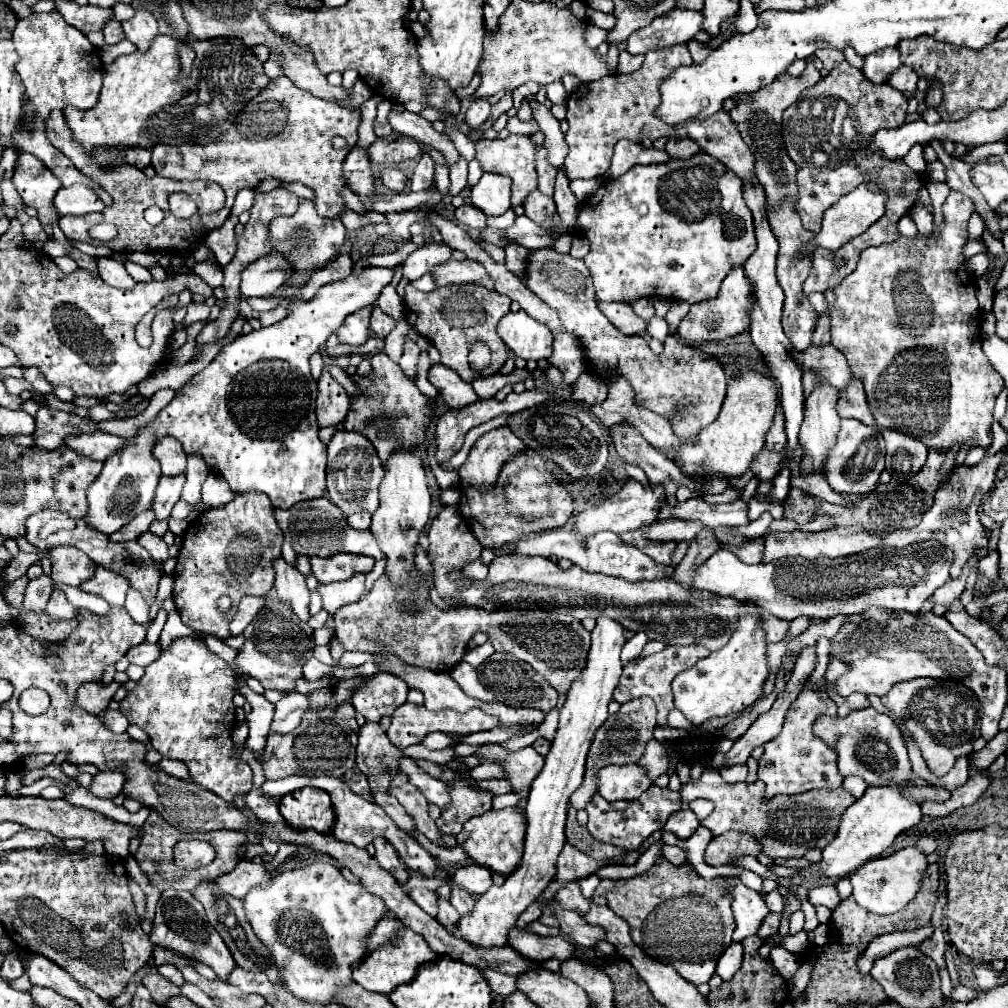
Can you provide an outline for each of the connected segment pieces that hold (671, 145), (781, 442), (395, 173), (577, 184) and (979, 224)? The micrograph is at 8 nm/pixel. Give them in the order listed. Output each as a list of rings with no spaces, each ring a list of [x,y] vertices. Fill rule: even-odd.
[[[668,139],[666,143],[666,151],[668,155],[672,155],[674,159],[690,159],[692,155],[700,153],[700,145],[696,145],[696,141],[692,139]]]
[[[778,409],[772,421],[772,427],[766,435],[764,449],[768,451],[782,451],[786,447],[786,433],[784,433],[784,413]]]
[[[386,169],[382,175],[382,183],[390,189],[390,191],[404,191],[406,189],[406,175],[400,173],[398,169]]]
[[[588,179],[588,181],[570,181],[570,187],[572,187],[572,193],[584,201],[588,199],[592,193],[596,193],[600,189],[600,181],[598,179]]]
[[[974,213],[968,221],[968,239],[982,239],[982,231],[984,231],[984,221],[980,217],[980,213]]]

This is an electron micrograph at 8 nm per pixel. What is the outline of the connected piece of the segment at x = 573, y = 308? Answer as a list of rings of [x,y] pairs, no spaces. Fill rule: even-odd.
[[[550,247],[530,255],[524,283],[546,305],[558,311],[564,329],[580,341],[590,371],[604,381],[610,377],[626,377],[634,389],[634,401],[668,419],[680,439],[696,439],[700,429],[716,421],[726,397],[726,373],[714,353],[690,347],[680,341],[678,335],[670,333],[663,352],[654,355],[646,339],[624,335],[598,309],[592,277],[584,261],[570,255],[560,255],[558,259]]]

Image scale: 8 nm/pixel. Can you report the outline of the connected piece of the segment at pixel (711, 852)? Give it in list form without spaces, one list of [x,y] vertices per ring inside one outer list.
[[[728,831],[710,841],[704,853],[704,861],[708,865],[734,865],[736,859],[746,855],[758,857],[760,851],[762,845],[750,831]]]

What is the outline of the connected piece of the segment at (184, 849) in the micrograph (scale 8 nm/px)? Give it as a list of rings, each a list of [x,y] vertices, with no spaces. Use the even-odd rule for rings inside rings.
[[[178,841],[174,847],[174,861],[182,861],[184,869],[208,865],[214,859],[214,847],[204,841]]]

